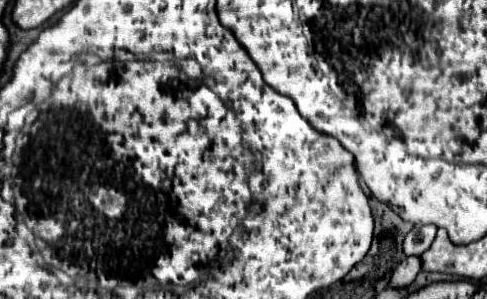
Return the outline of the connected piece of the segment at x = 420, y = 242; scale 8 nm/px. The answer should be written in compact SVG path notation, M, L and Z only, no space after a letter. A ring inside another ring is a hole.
M432 225L414 227L404 239L404 255L420 257L430 247L434 235L436 235L436 227L432 227Z

